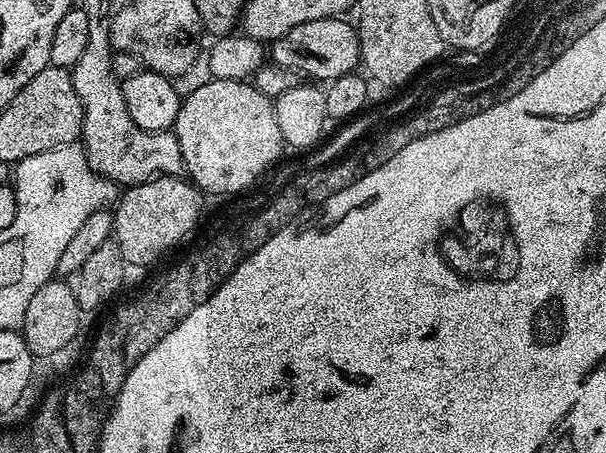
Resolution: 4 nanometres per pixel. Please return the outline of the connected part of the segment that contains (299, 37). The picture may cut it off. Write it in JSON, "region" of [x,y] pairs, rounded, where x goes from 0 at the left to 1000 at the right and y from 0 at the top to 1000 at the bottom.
{"region":[[[546,35],[525,40],[525,49],[498,49],[498,57],[485,57],[479,75],[465,75],[465,84],[447,91],[447,139],[472,146],[472,155],[485,155],[515,181],[546,181],[583,166],[596,148],[594,75],[571,46],[573,42]]]}

